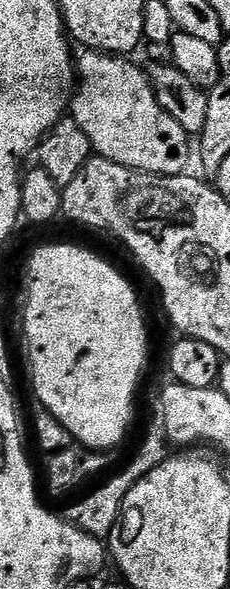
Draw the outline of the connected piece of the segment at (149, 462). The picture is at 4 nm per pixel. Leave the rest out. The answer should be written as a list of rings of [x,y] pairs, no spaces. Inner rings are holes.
[[[159,423],[153,425],[153,429],[145,435],[144,442],[140,445],[140,450],[125,463],[124,469],[118,470],[105,485],[98,486],[93,493],[86,494],[81,501],[76,501],[69,507],[68,513],[66,512],[66,519],[71,525],[78,527],[83,533],[91,537],[108,539],[113,536],[124,508],[126,495],[147,473],[154,471],[154,467],[158,467],[163,461],[168,460],[170,456],[170,446],[168,437],[164,434],[164,426]]]

